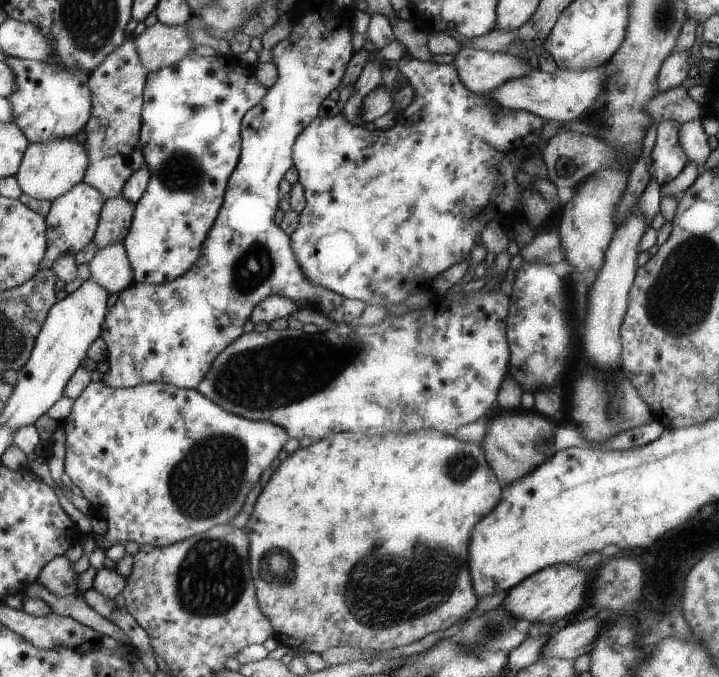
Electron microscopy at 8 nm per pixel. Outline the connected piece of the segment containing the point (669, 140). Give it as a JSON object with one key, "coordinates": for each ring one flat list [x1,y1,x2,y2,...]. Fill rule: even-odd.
{"coordinates":[[673,120,656,125,657,139,651,152,649,171,661,186,670,182,690,162,680,141,680,124]]}

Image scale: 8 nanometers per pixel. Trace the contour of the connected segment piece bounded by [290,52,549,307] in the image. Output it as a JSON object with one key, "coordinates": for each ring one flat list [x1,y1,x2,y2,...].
{"coordinates":[[406,53,399,61,396,62,396,67,400,70,406,78,409,80,409,84,412,85,414,89,414,98,411,102,410,110,407,112,398,111,398,126,395,130,388,133,380,133,378,131,370,131,367,130,364,125,355,125,352,124,343,114,340,112,339,114,333,117,316,117,304,130,302,130,300,136,296,140,296,144,293,145,293,161,294,166,299,170,299,183,302,184,305,190,306,195,306,204,302,209,302,212,299,214,299,223,296,230,290,235,293,243,293,250,296,252,297,261,300,263,302,270,305,271,306,276,310,278,310,280,318,286,323,286,332,292,341,294,345,296,347,299,358,299,366,304,370,305,380,305,380,306,394,306,394,304,400,304,410,296,410,294,414,294,414,290,418,292,419,290,426,290,428,288,435,276,440,274,440,272,444,272,444,270,450,268,452,264,456,264,456,262,462,262,466,258,470,256,470,250,474,248,474,244,476,244,476,236,484,230,484,226,488,224,488,222,495,220,500,223,501,217,506,213,511,211,519,211,520,202,521,202,521,186,517,181,517,172,518,168,520,168,520,164,528,158,528,156,532,156,532,154,538,154,544,150,544,146,548,141,544,141,541,137,541,130,544,128,544,125,549,121,537,114,532,114,530,111,525,110,507,110,500,109,499,111,495,111,495,108,483,97,483,95,474,94,474,91,471,91,469,87,465,87,462,84,461,78,458,76,457,70,454,68,454,65,445,65,433,63,432,61,421,61,420,59,415,59,411,56,410,53]]}

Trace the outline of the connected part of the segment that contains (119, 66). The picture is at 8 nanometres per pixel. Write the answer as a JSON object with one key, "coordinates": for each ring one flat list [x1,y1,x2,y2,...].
{"coordinates":[[133,36,114,49,89,74,89,87,93,93,92,116,84,128,87,132,85,147,89,153,89,168,83,181,101,191,106,200,120,197,133,174,145,164,141,126,149,74,149,70,142,66]]}

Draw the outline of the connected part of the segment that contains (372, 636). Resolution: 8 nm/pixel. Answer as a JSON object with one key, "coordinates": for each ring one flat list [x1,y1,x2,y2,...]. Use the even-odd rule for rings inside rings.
{"coordinates":[[434,429,380,436,340,432,340,434,330,434,330,438,322,438,322,442,314,442,308,448,296,450,272,474,262,494,258,496,254,512,246,524,246,530,250,534,250,568,254,570,254,586,258,586,261,611,273,623,272,636,277,639,280,646,293,651,322,654,331,646,352,646,360,650,368,648,382,652,398,646,408,646,430,632,450,628,477,605,478,596,473,589,472,571,469,567,469,541,472,540,473,529,476,528,474,524,490,514,500,502,503,488,485,457,485,449,481,443,460,441,454,435],[416,544,424,544,430,548,434,546,436,552,404,552,408,548,414,548],[372,556,374,562,380,564,382,568,372,568]]}

